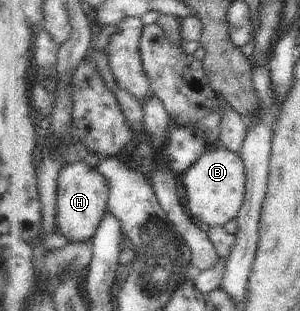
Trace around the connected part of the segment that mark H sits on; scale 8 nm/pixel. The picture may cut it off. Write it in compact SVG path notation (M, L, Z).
M84 160L64 168L59 183L59 213L57 225L59 233L65 235L69 242L87 243L97 235L101 222L105 219L109 197L111 197L111 181L99 168L91 167Z

